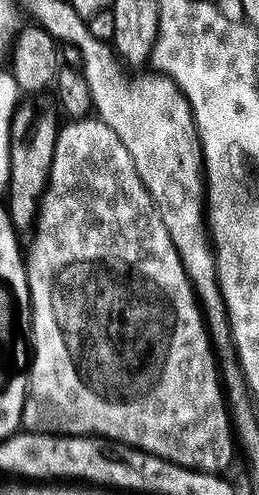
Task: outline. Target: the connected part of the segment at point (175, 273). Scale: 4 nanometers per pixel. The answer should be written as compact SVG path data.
M98 117L74 119L60 127L48 172L47 188L40 198L39 213L31 237L31 245L25 248L25 263L31 299L32 354L31 367L27 373L22 427L28 432L56 432L62 436L107 436L149 454L157 454L157 458L177 462L177 466L202 472L226 473L231 459L237 456L237 441L231 427L225 390L221 385L221 372L213 359L213 346L191 279L185 274L181 258L169 238L169 230L165 230L165 222L161 222L151 195L145 190L141 178L137 178L129 150L125 150L117 133Z

